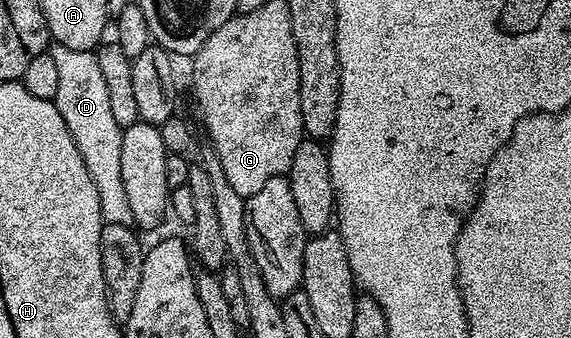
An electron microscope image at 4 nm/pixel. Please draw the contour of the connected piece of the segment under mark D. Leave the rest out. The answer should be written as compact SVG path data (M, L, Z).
M53 42L46 54L54 57L54 65L58 65L58 93L54 102L58 113L62 113L62 121L66 121L66 129L70 129L70 137L74 137L74 145L78 145L78 153L82 153L82 162L86 165L86 173L90 173L90 181L94 181L94 189L98 189L100 218L104 223L132 227L130 201L126 201L126 189L122 186L122 128L114 121L110 92L106 89L96 52L66 49L66 45Z

